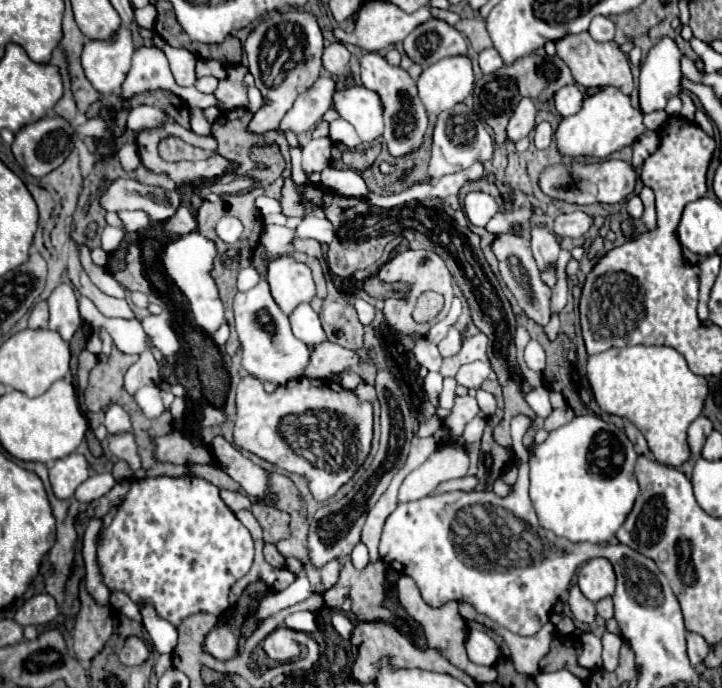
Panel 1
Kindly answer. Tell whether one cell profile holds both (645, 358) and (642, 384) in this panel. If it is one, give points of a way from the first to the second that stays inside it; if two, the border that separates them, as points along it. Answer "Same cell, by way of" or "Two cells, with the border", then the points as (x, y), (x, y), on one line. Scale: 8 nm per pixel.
Same cell, by way of (644, 371)

